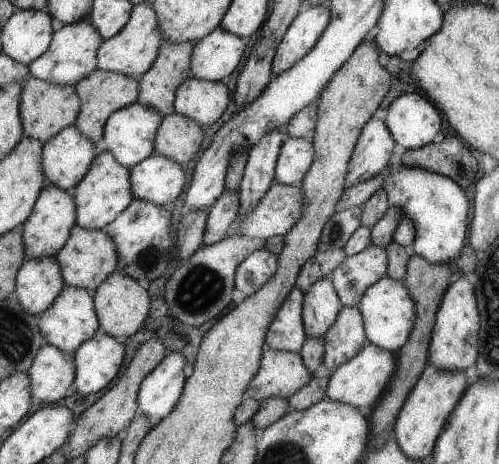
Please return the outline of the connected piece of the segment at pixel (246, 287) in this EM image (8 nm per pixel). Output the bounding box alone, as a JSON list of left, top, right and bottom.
[236,234,285,297]

